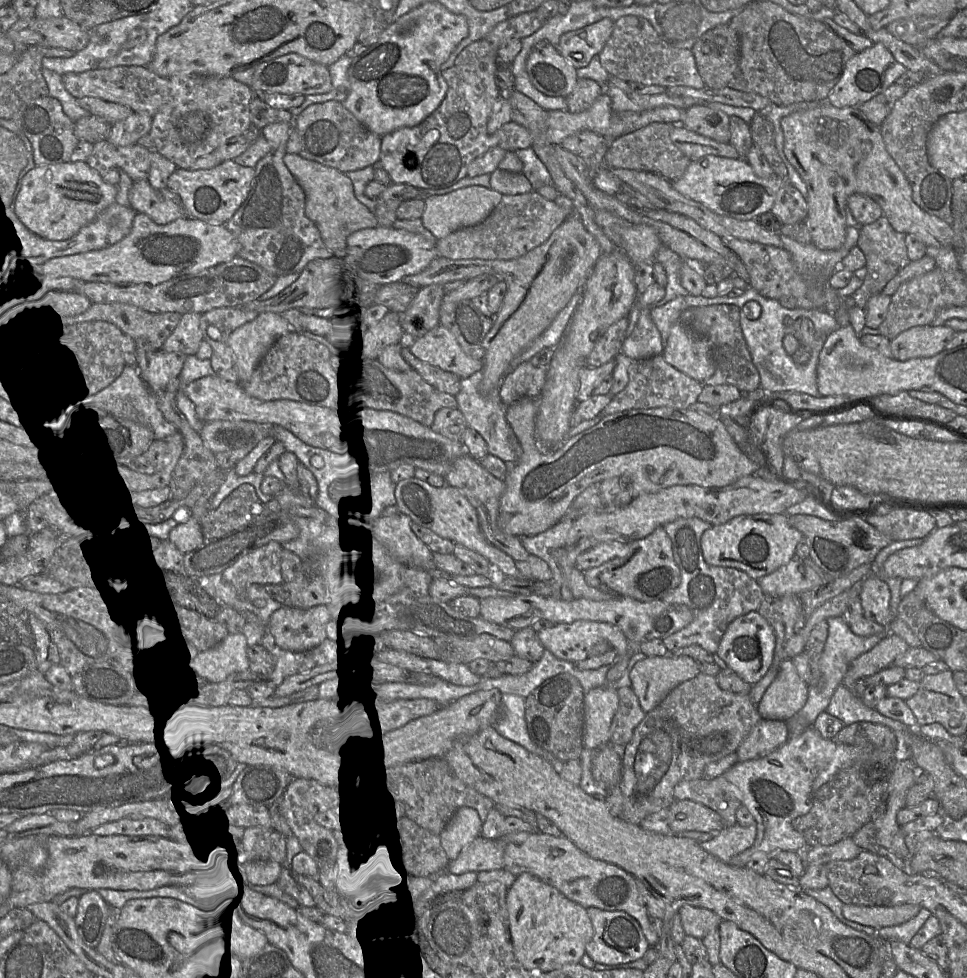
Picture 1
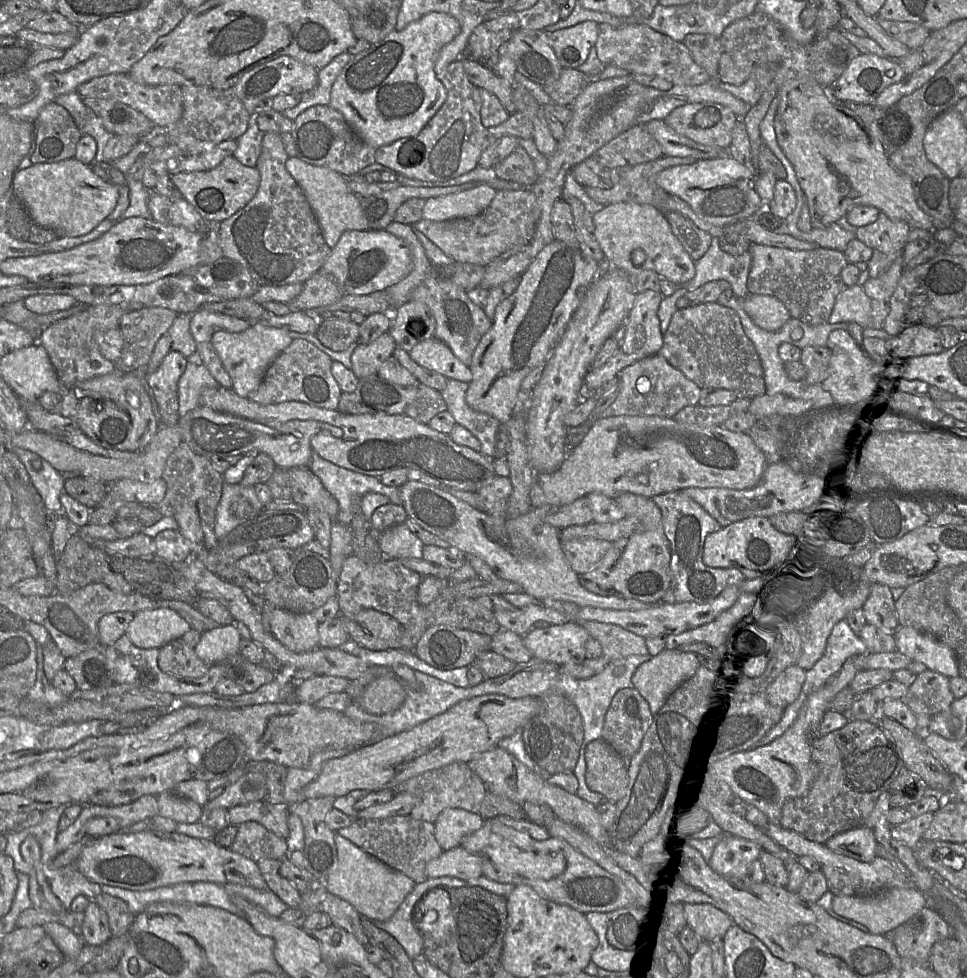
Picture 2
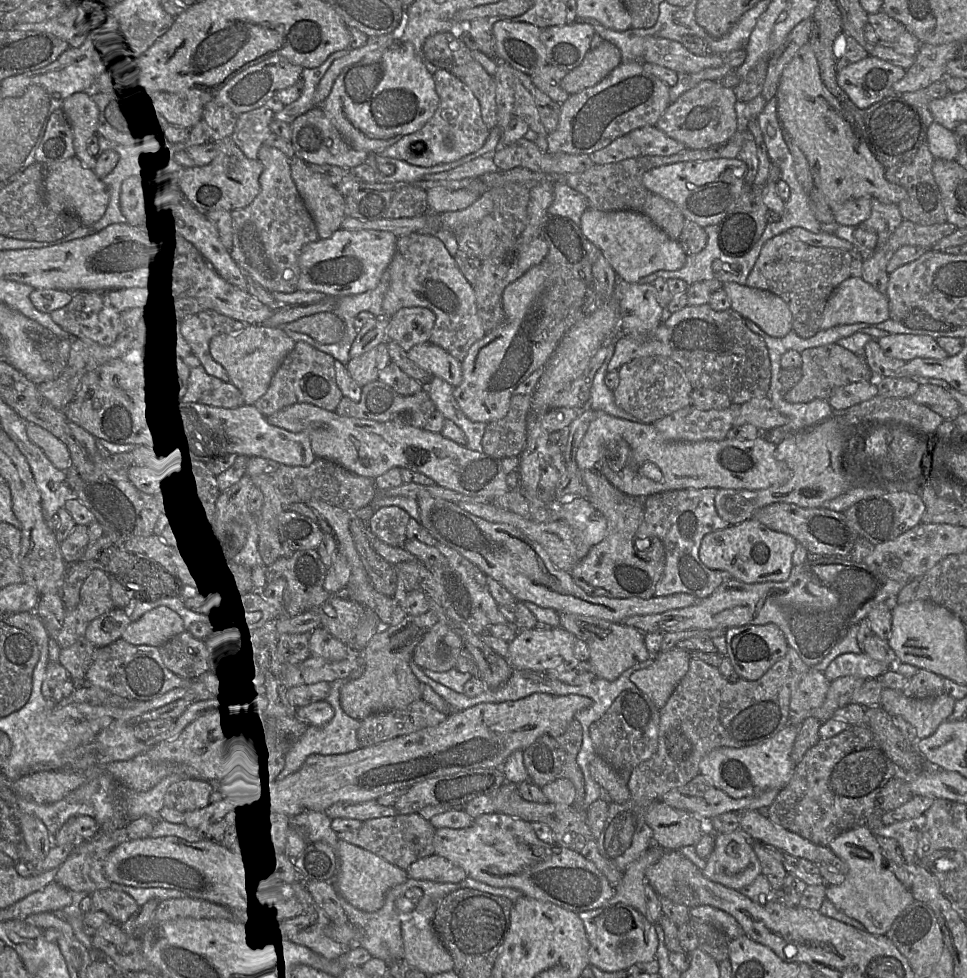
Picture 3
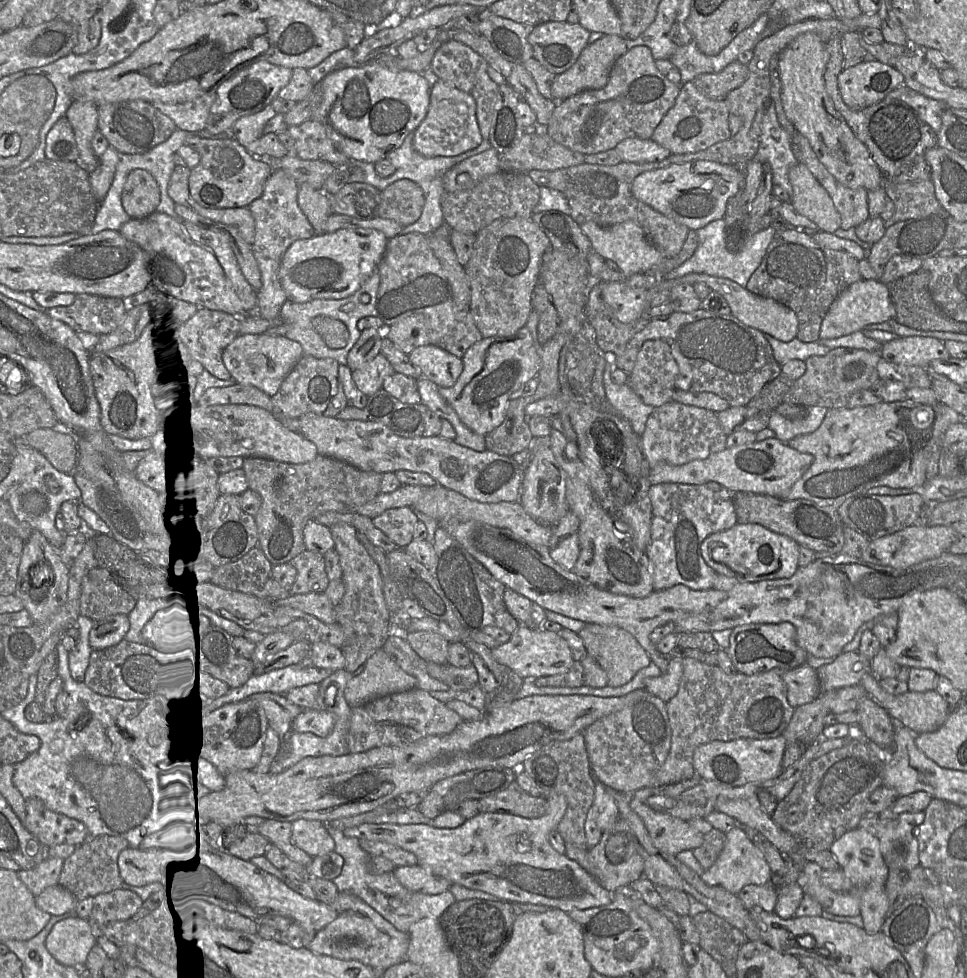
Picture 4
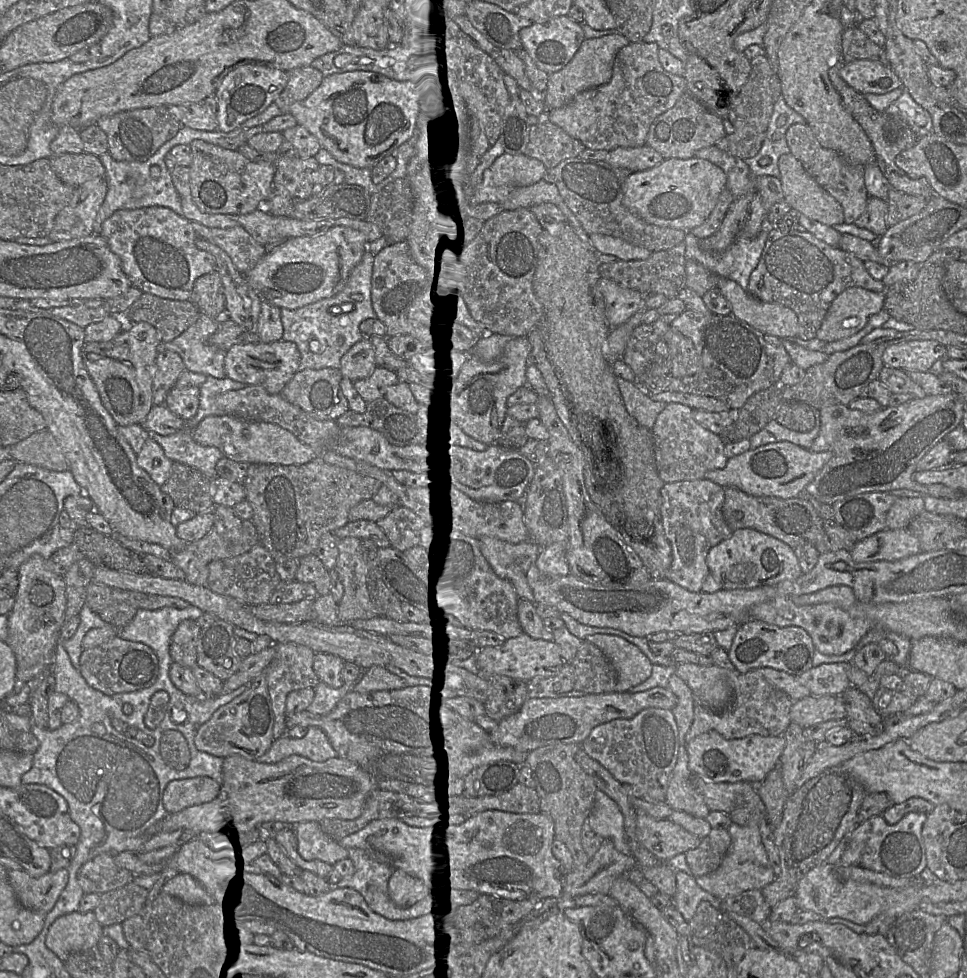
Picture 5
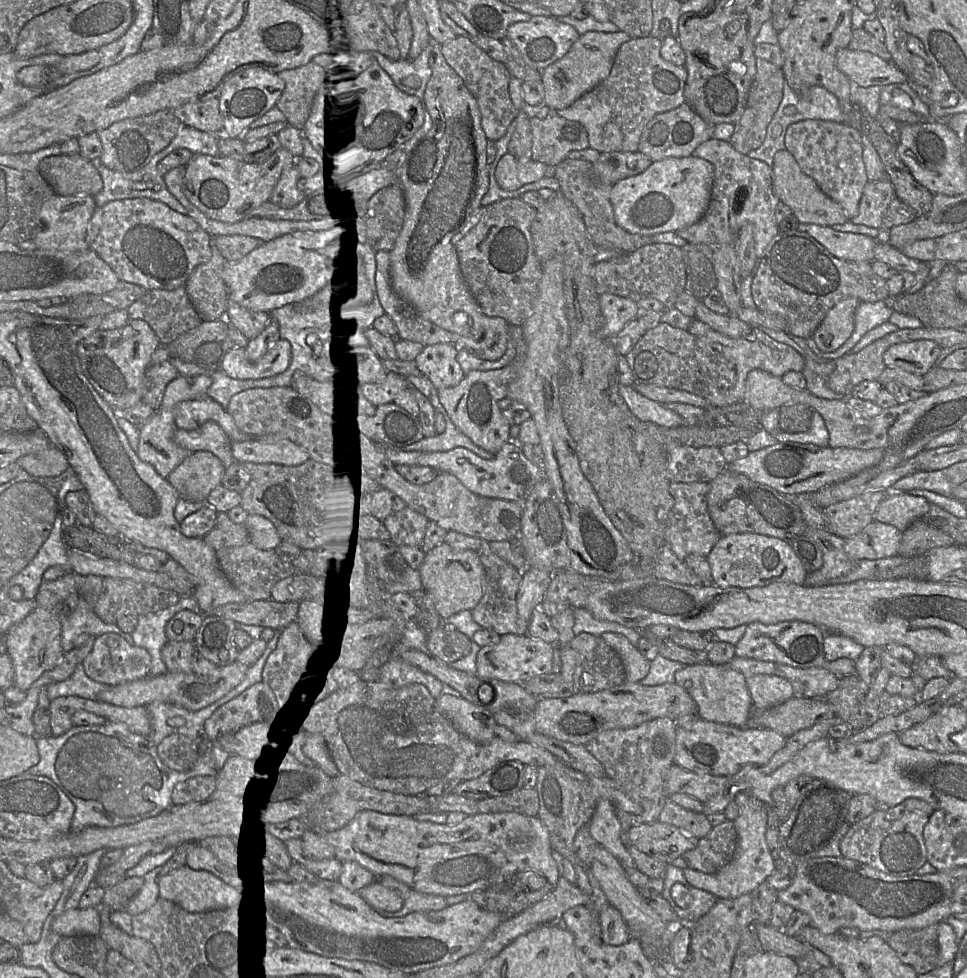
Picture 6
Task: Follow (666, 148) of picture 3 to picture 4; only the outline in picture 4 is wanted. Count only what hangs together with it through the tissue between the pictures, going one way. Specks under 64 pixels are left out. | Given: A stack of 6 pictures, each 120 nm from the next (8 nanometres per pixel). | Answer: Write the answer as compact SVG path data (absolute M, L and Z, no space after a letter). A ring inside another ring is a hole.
M626 138L615 147L623 162L645 163L661 161L671 152L652 139Z

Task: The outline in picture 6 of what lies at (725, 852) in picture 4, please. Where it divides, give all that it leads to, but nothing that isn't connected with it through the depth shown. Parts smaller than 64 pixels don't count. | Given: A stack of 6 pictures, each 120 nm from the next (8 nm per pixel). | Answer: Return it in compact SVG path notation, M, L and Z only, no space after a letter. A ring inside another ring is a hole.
M746 792L737 793L734 801L739 808L739 816L734 821L738 843L732 860L713 874L706 874L687 866L683 869L689 884L710 892L718 900L735 899L743 894L750 894L776 869L776 862L772 858L766 842L768 820L766 806L761 801L755 801Z

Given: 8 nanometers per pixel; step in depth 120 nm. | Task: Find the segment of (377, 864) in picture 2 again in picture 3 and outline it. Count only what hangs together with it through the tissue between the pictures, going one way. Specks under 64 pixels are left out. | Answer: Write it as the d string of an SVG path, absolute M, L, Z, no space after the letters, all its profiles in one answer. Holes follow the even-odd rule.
M342 839L338 841L338 855L340 858L340 871L334 884L343 899L364 912L376 912L381 909L388 890L406 882L409 878L405 870L368 850Z

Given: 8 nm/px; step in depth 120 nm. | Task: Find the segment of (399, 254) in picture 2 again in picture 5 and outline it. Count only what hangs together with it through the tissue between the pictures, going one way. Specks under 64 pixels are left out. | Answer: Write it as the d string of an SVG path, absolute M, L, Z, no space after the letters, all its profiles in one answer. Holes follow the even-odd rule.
M334 226L328 229L327 231L317 235L290 238L282 242L281 244L277 245L277 247L270 247L269 251L264 255L264 257L249 272L244 274L244 276L249 286L256 293L260 294L262 296L262 299L265 299L269 303L279 308L297 309L307 304L321 300L323 298L331 297L340 292L345 286L351 271L361 261L367 249L368 241L366 239L366 236L362 232L346 226Z

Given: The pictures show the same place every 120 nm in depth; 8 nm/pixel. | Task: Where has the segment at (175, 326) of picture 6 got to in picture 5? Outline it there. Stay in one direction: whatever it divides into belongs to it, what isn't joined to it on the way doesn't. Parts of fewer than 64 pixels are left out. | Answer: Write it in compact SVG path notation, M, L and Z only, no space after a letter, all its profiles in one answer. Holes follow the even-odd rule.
M144 292L126 312L132 323L143 321L153 325L163 343L178 337L200 314L192 300L171 300Z

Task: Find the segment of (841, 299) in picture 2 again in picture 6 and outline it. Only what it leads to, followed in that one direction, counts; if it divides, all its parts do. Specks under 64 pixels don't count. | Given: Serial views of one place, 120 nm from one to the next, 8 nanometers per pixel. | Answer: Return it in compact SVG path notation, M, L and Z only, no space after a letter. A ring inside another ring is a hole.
M847 297L827 312L812 337L821 351L835 351L851 336L855 310L860 303L858 298Z

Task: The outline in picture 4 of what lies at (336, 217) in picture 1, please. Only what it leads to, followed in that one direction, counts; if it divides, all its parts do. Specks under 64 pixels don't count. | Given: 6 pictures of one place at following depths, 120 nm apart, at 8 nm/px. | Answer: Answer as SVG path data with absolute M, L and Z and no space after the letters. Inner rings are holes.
M299 184L298 205L310 221L315 233L324 233L325 222L332 214L330 196L309 184Z

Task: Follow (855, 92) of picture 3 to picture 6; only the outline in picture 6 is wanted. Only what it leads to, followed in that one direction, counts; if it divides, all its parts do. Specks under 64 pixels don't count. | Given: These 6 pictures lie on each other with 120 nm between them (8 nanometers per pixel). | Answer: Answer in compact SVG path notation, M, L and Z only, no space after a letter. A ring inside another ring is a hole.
M848 47L838 52L836 67L844 73L854 86L885 87L906 83L906 75L892 62L867 51L851 50Z

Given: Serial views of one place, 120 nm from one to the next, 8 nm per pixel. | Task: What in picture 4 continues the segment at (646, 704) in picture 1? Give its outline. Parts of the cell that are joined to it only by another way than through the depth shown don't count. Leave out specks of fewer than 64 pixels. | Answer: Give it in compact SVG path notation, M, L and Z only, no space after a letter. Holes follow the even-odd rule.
M670 655L666 672L658 677L646 678L643 688L666 703L677 694L682 673L683 658Z

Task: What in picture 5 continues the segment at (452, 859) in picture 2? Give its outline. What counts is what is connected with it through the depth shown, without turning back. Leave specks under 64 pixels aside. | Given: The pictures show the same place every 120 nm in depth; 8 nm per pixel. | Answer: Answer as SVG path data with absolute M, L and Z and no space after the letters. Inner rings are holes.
M394 869L388 881L388 893L391 900L399 907L407 908L424 898L429 892L426 884L405 872Z

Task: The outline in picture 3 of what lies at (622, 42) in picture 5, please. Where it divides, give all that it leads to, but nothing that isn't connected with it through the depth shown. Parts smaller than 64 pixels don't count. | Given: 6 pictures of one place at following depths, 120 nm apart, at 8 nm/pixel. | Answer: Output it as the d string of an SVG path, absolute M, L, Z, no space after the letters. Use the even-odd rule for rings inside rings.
M603 40L597 48L587 52L579 66L567 72L561 81L561 86L569 95L574 95L601 82L621 62L621 52L619 48L611 42Z

